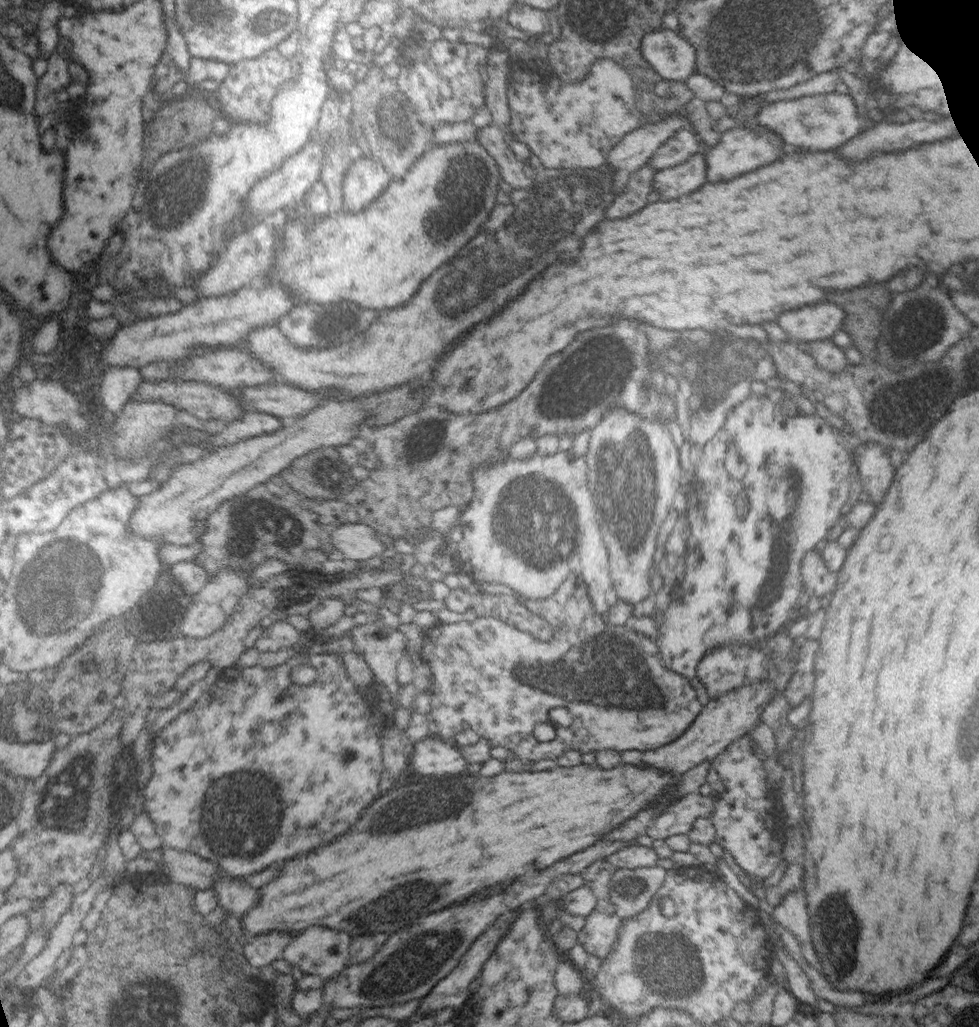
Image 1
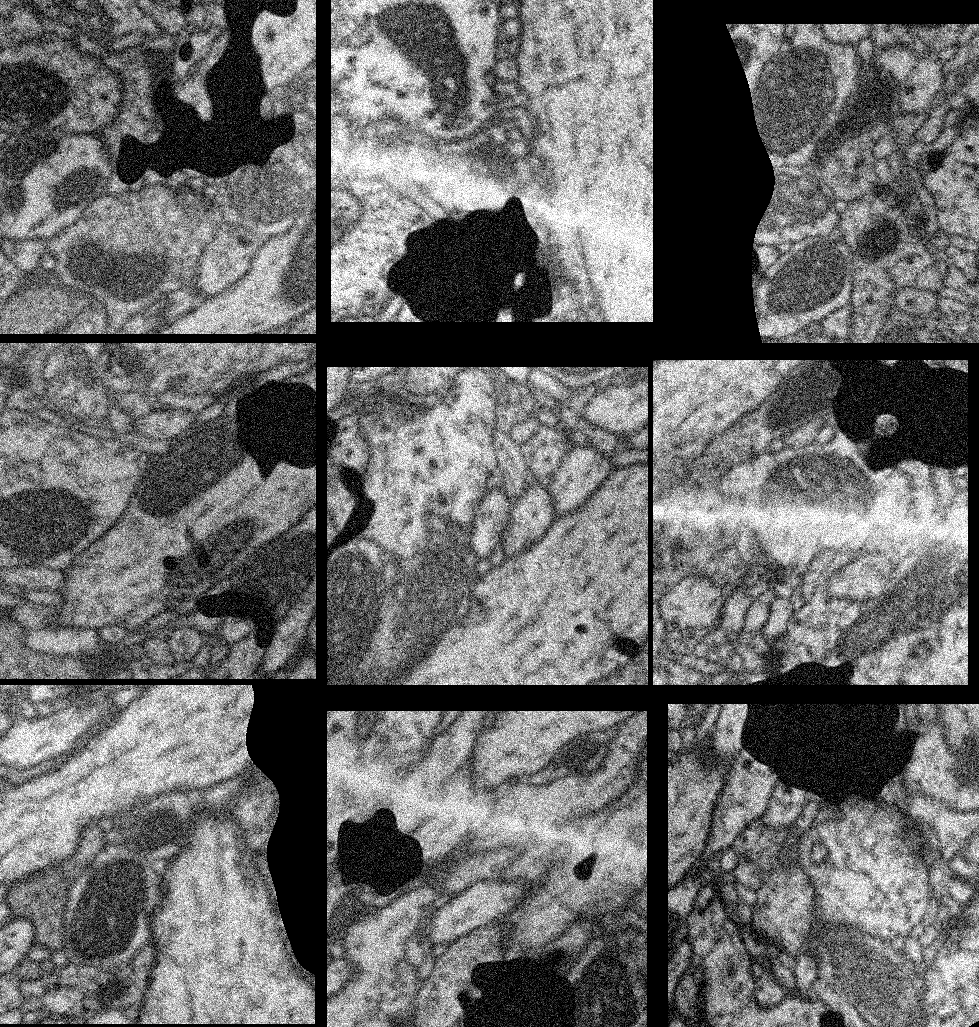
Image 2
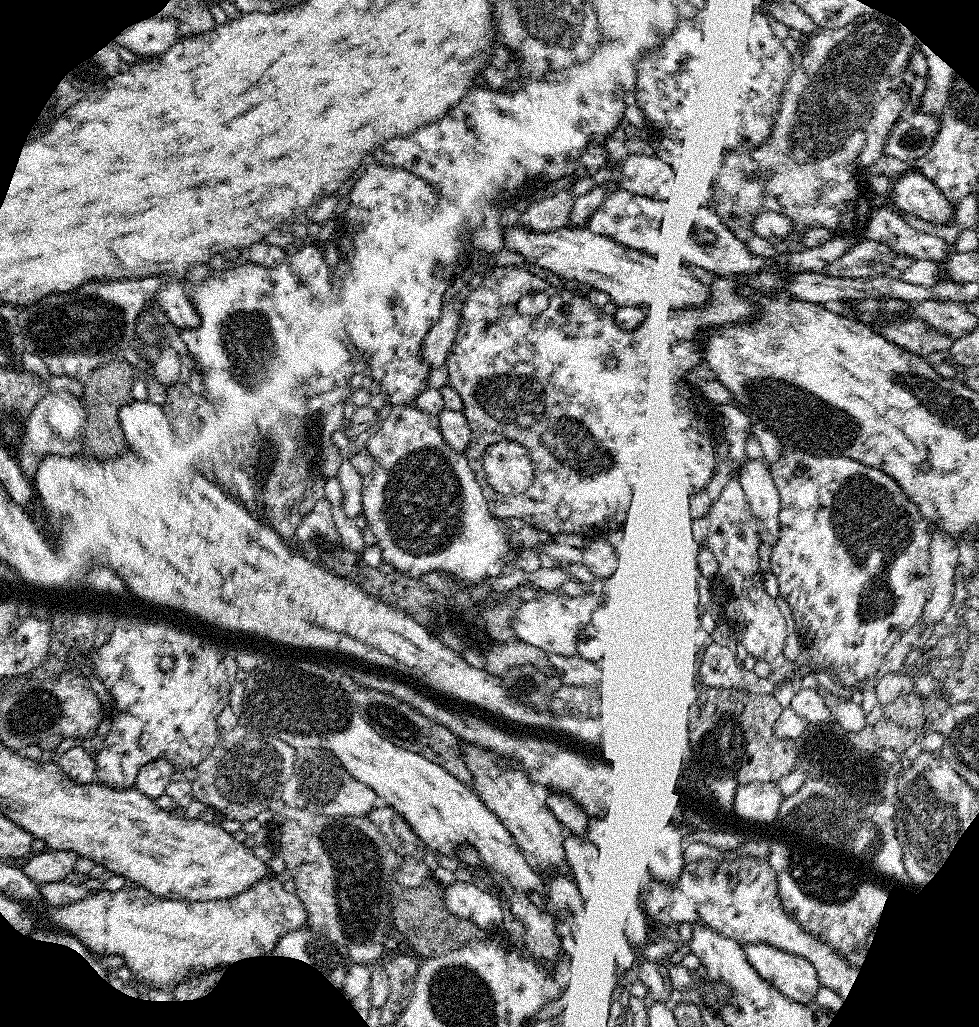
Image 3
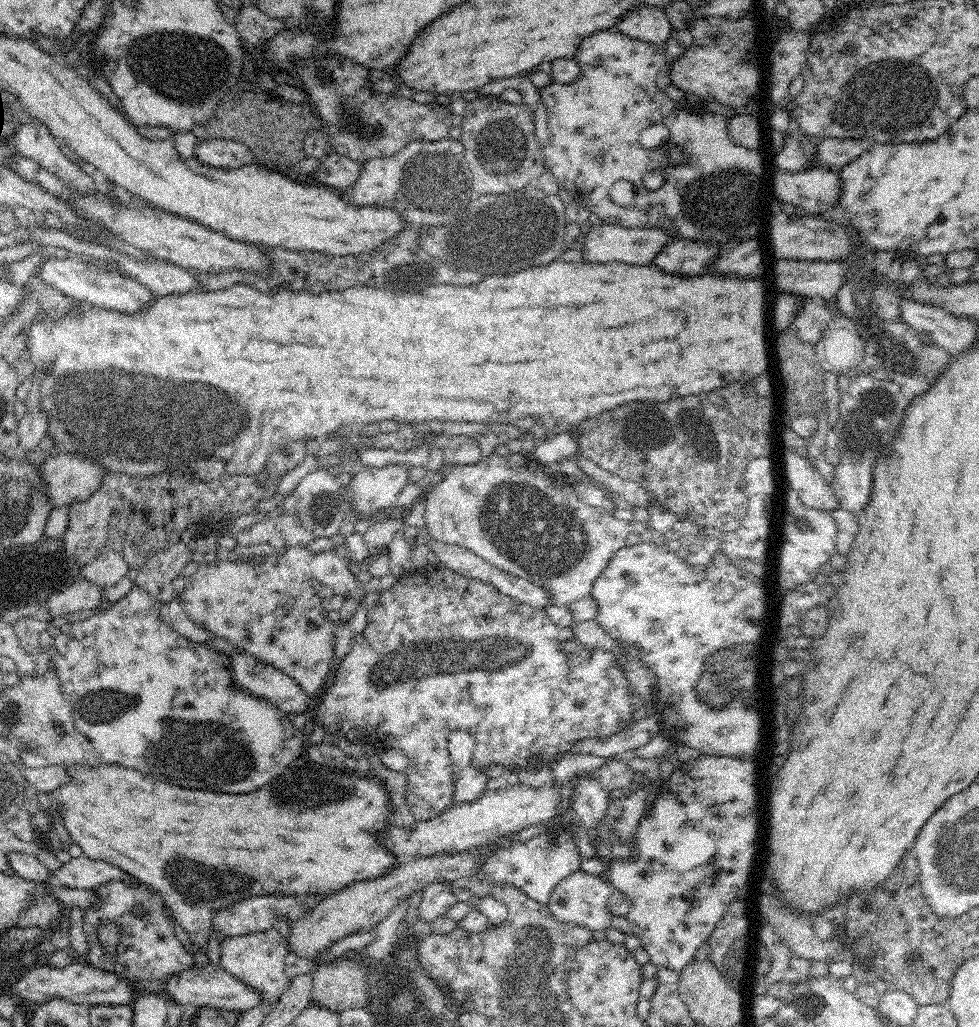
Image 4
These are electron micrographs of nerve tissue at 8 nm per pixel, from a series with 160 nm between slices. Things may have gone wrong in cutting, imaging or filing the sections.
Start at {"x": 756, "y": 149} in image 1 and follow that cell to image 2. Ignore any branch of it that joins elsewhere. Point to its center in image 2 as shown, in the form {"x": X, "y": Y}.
{"x": 580, "y": 473}

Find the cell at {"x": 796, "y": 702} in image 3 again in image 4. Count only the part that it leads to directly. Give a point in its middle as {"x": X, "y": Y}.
{"x": 81, "y": 595}

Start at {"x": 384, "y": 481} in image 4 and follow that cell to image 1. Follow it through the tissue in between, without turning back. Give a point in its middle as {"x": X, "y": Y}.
{"x": 357, "y": 541}

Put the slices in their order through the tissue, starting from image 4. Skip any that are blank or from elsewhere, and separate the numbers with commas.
4, 3, 2, 1

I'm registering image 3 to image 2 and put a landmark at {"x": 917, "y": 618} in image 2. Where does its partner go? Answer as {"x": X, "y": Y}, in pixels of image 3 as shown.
{"x": 527, "y": 388}

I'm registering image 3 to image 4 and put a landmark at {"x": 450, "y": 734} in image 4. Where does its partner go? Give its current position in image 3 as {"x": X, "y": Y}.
{"x": 626, "y": 375}

